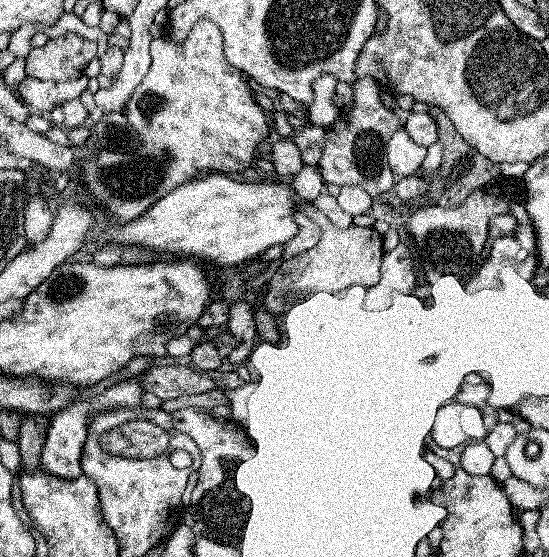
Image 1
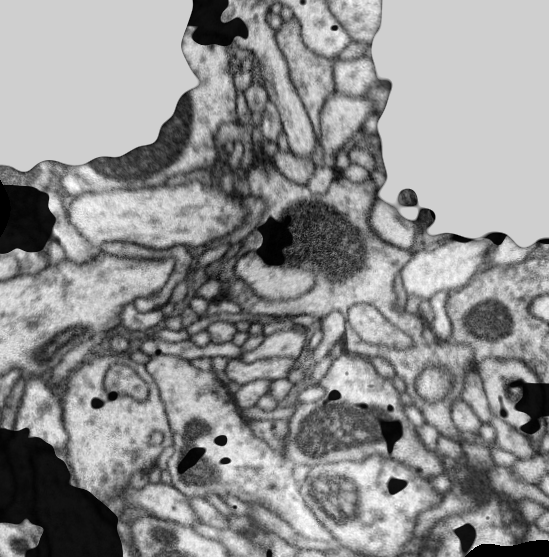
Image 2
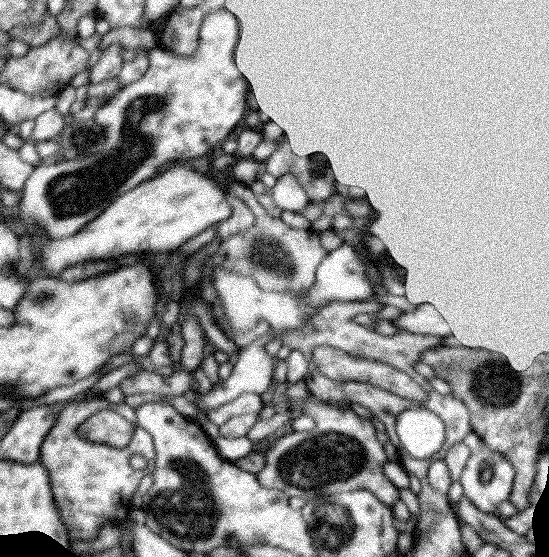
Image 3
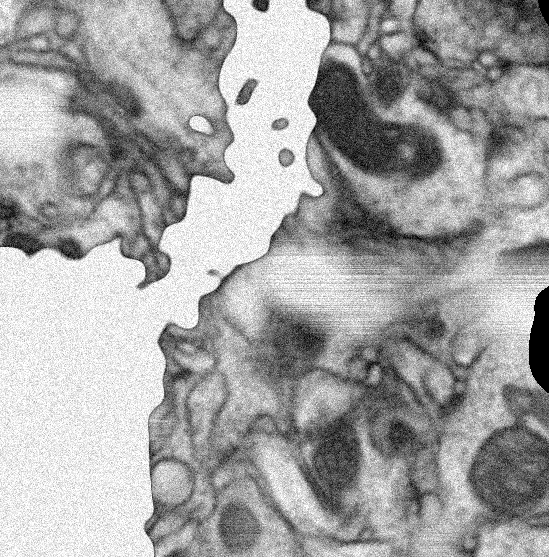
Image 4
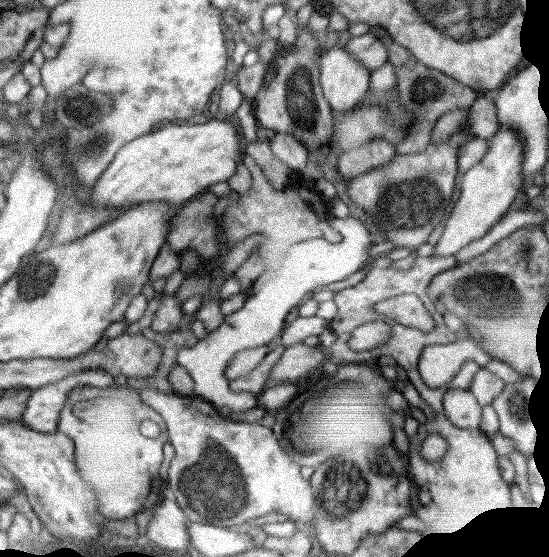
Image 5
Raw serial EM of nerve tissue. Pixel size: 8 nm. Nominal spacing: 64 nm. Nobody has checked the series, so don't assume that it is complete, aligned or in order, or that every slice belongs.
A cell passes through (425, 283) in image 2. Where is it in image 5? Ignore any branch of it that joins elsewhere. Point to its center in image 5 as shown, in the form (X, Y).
(487, 193)

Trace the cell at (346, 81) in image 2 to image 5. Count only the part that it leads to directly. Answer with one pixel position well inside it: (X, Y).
(367, 49)

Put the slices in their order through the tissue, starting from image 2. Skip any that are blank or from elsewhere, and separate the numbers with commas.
2, 4, 3, 1, 5

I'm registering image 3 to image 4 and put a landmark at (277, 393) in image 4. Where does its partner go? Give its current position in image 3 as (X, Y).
(332, 304)

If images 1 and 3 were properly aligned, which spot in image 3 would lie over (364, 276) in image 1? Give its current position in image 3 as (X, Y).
(298, 276)

